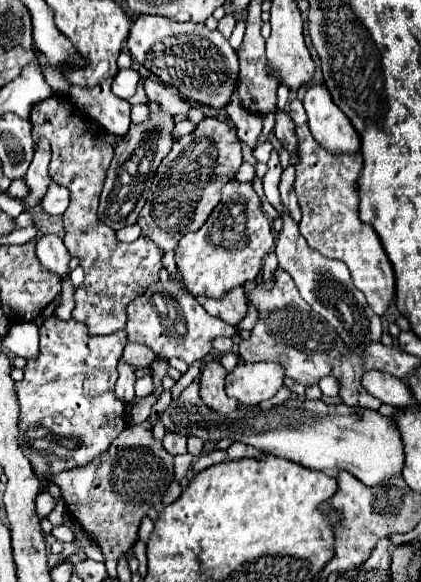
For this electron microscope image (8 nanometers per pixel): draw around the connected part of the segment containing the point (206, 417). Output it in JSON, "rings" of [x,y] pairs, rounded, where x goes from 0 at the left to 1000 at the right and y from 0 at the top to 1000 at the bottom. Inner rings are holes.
{"rings":[[[461,653],[380,715],[394,739],[437,749],[470,749],[480,756],[551,753],[622,777],[698,790],[741,808],[831,811],[869,835],[917,832],[917,825],[931,818],[955,818],[960,763],[931,715],[912,715],[879,701],[846,701],[822,694],[784,698],[765,687],[713,691],[708,684],[689,684],[632,708],[608,701],[561,701],[542,715],[523,715],[480,694],[470,667],[470,653]]]}

